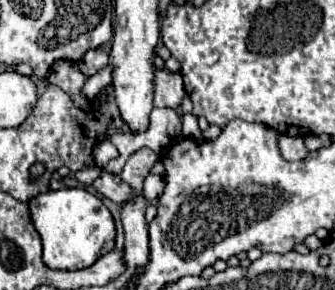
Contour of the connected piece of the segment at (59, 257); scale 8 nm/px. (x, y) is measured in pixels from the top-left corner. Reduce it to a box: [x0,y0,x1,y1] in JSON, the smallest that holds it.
[28,189,114,271]

